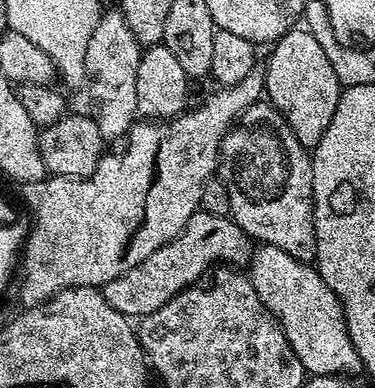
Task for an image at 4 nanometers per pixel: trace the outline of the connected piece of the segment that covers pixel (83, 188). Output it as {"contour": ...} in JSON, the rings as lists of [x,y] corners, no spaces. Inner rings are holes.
{"contour":[[[263,70],[253,71],[251,79],[238,81],[238,85],[220,87],[217,95],[209,97],[196,108],[185,110],[163,125],[156,121],[136,121],[127,133],[124,151],[117,155],[106,153],[100,158],[98,169],[88,179],[61,179],[52,177],[43,184],[40,204],[36,207],[36,220],[30,223],[30,234],[22,247],[24,280],[20,283],[20,299],[24,307],[36,307],[57,295],[65,287],[103,288],[122,273],[138,265],[154,249],[166,245],[190,221],[200,206],[204,182],[217,174],[220,146],[236,120],[250,104],[257,102],[264,91]],[[125,195],[140,204],[112,207],[112,199]]]}

